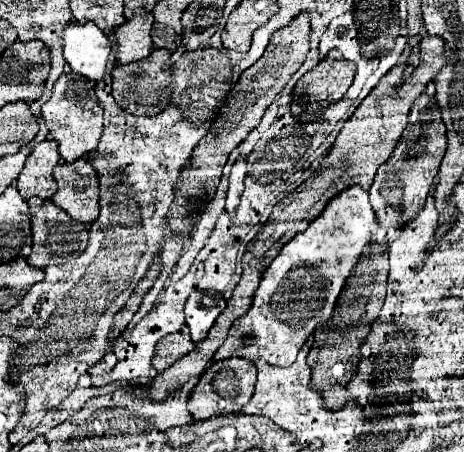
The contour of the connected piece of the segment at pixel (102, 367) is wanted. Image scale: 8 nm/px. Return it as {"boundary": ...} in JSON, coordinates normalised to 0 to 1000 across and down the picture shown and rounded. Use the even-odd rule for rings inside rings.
{"boundary":[[[228,779],[207,805],[198,805],[194,814],[190,814],[190,827],[194,832],[207,832],[207,827],[228,827],[228,823],[237,823],[241,819],[241,810],[250,805],[250,788],[241,783],[241,779]]]}

